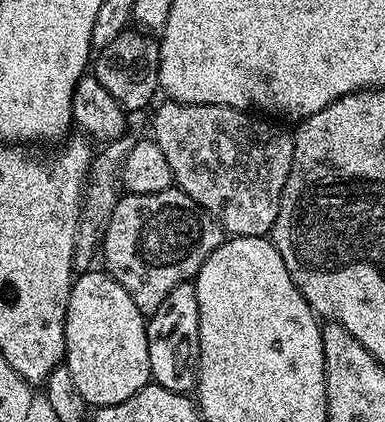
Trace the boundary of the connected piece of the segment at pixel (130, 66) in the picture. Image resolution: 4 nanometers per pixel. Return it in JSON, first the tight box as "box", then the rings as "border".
{"box":[93,29,160,113],"border":[[[139,29],[123,31],[117,37],[113,37],[113,41],[109,41],[107,47],[98,48],[93,59],[93,74],[95,80],[105,85],[108,93],[123,106],[124,111],[134,113],[142,107],[150,108],[151,98],[154,97],[155,91],[157,95],[160,90],[159,39]]]}

